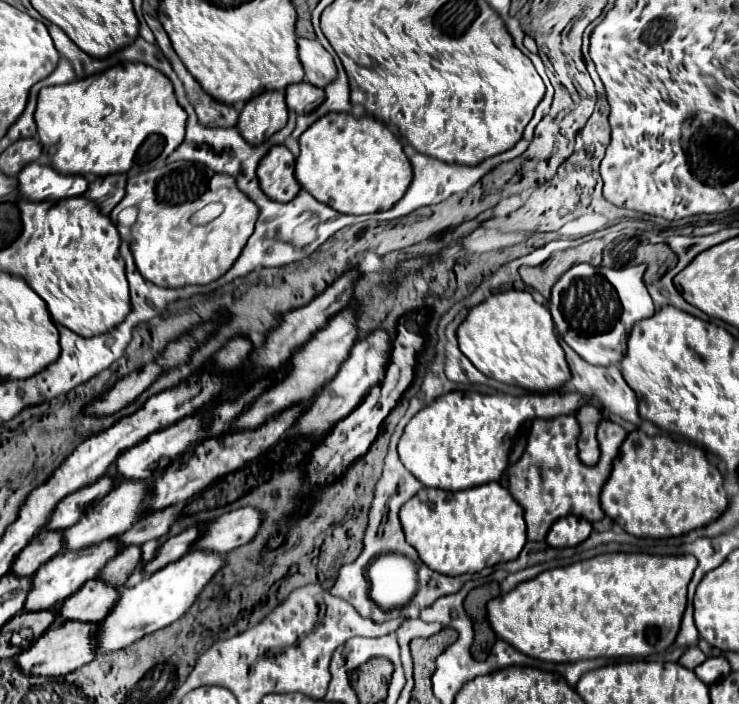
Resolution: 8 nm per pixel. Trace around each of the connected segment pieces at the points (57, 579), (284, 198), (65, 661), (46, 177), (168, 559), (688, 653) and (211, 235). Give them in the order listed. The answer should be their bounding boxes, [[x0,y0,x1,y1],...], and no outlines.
[[25,540,119,612],[257,146,301,202],[13,622,97,676],[17,162,87,202],[141,526,201,574],[679,646,705,670],[109,160,257,288]]

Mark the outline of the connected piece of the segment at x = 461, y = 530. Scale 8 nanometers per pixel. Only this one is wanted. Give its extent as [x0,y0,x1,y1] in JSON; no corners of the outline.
[399,482,527,576]

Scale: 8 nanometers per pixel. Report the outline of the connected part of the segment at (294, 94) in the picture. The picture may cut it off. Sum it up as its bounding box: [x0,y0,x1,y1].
[285,82,325,114]

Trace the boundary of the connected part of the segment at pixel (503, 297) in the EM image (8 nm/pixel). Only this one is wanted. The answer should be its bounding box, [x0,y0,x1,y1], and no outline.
[457,290,569,392]

